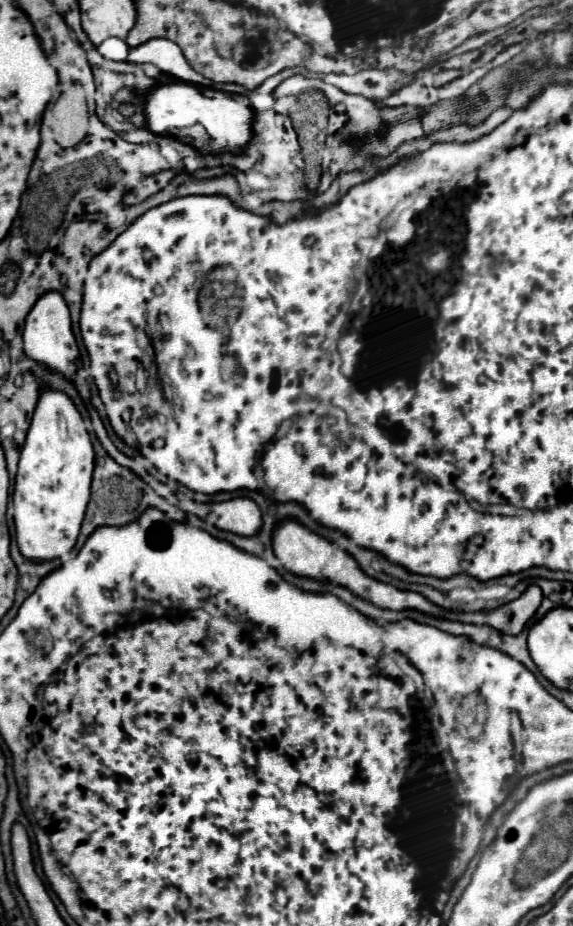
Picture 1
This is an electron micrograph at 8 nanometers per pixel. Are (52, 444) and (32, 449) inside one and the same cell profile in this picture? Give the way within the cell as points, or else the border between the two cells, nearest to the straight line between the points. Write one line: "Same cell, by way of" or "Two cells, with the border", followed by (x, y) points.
Same cell, by way of (33, 453)

